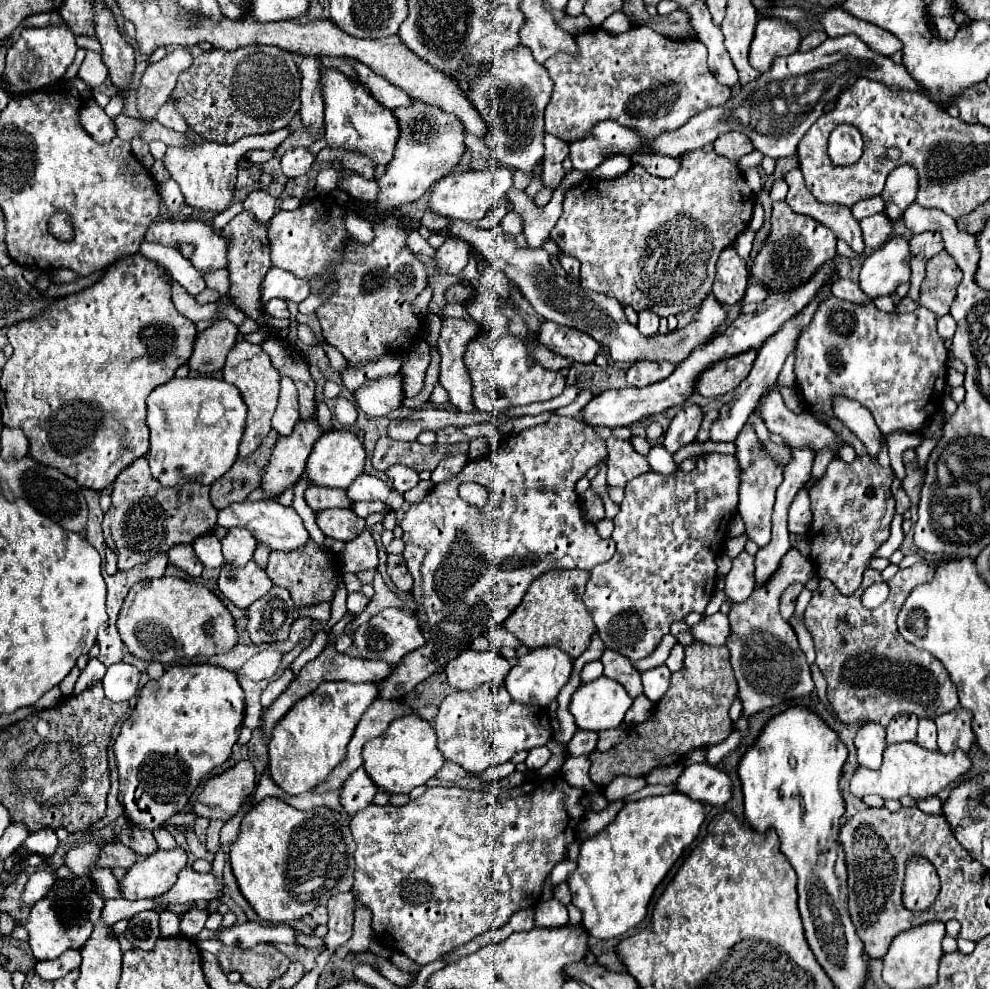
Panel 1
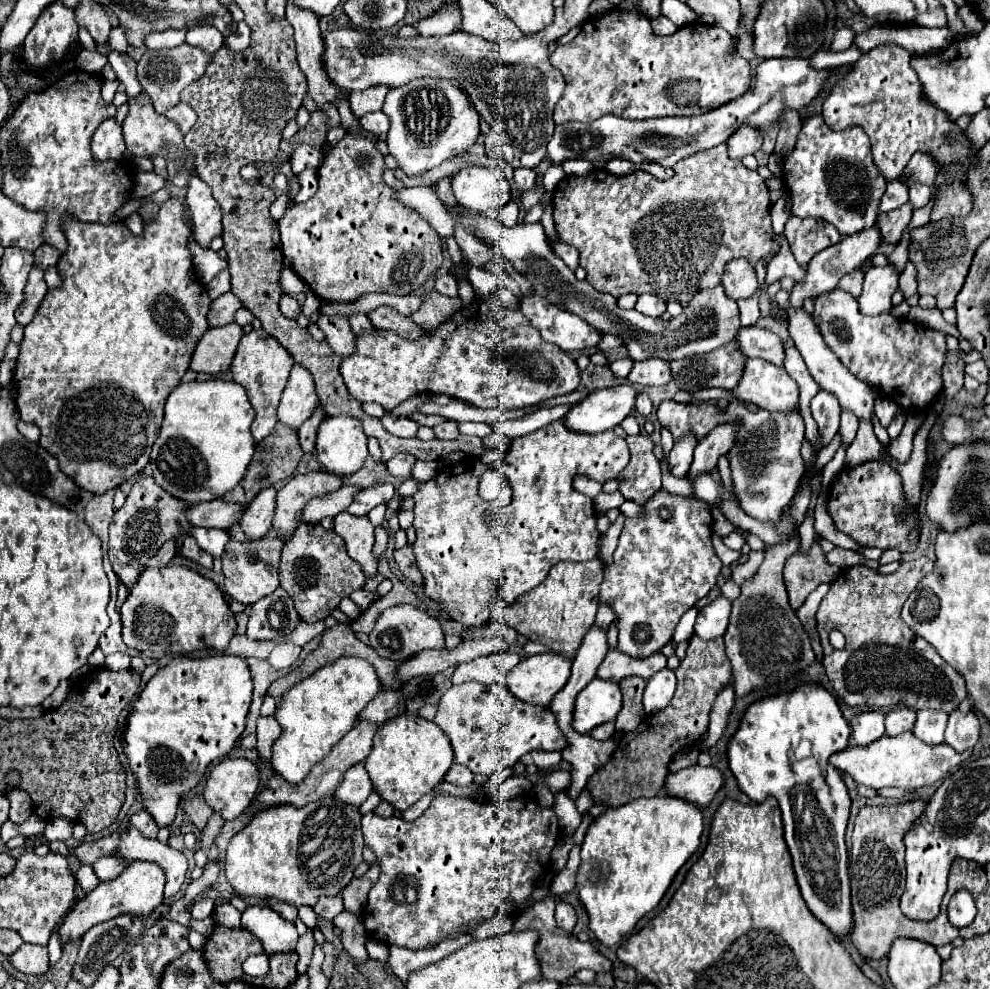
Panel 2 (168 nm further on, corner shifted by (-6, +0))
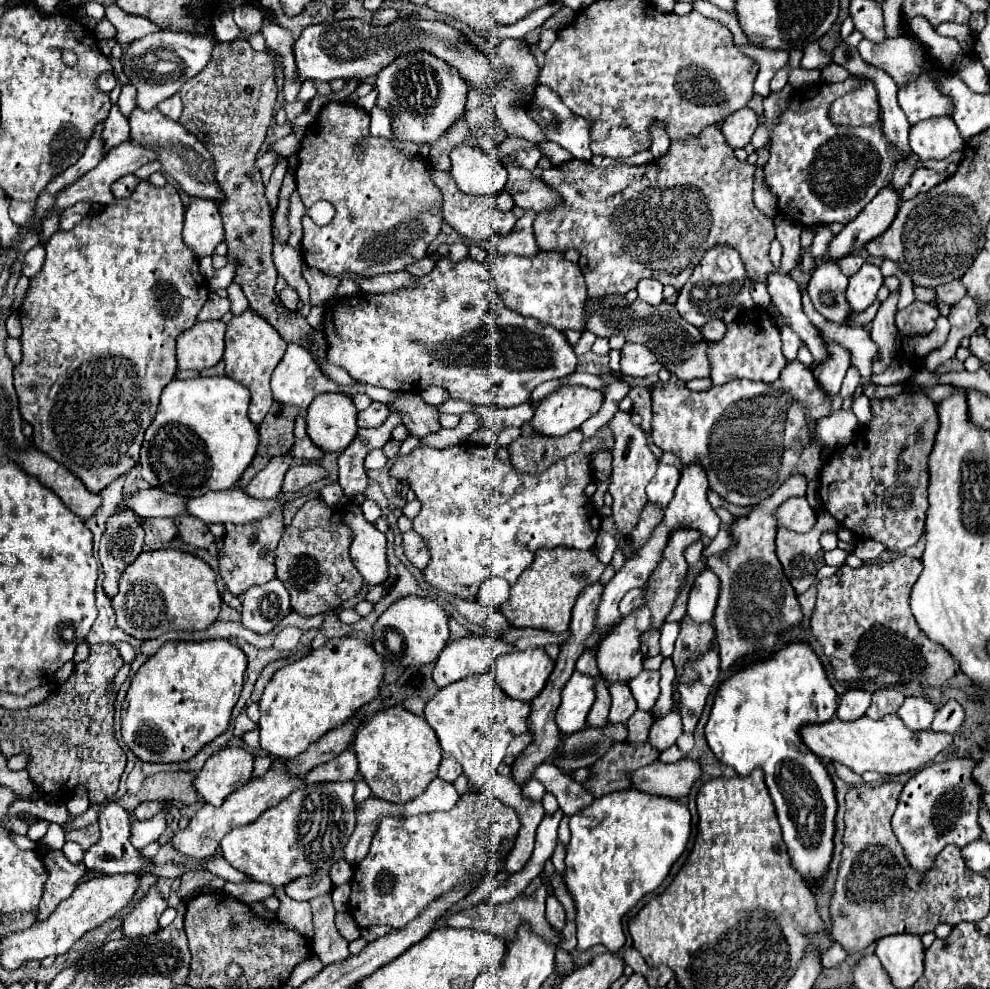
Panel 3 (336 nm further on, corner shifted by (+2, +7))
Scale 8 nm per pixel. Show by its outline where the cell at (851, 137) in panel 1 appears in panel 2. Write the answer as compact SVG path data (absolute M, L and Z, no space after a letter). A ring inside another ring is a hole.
M821 113L803 121L795 147L783 157L783 179L785 179L787 193L791 195L791 215L823 219L831 223L841 235L853 235L863 229L869 229L879 215L879 203L887 189L885 177L873 163L871 141L865 135L865 131L861 129L831 131L825 125Z

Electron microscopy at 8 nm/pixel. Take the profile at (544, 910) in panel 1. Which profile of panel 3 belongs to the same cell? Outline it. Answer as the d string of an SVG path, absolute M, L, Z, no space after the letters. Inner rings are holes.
M553 894L547 896L547 920L557 930L561 930L565 926L565 908Z

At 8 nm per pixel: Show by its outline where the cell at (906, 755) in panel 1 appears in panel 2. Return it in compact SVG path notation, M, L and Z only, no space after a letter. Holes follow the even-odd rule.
M911 731L897 735L897 737L887 737L883 735L881 739L869 743L867 747L845 747L843 751L831 755L829 763L837 767L843 773L849 773L855 783L863 783L873 789L881 787L899 787L899 789L919 789L925 785L933 785L941 781L945 775L951 773L957 765L961 765L971 751L957 753L953 747L947 743L941 745L929 745L919 741Z

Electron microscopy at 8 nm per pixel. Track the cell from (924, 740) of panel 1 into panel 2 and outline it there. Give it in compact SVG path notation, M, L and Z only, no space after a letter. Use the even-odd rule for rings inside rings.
M921 709L921 711L917 711L913 735L925 743L939 745L939 743L943 743L945 725L947 725L947 713L945 711Z

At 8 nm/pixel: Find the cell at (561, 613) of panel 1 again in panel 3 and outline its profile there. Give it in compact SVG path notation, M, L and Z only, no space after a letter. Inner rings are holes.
M571 548L541 550L541 552L535 554L533 564L519 576L517 584L511 588L511 594L509 594L507 602L503 602L499 610L505 614L509 624L515 626L515 628L539 628L539 630L547 630L547 632L553 632L553 634L567 632L569 630L569 620L571 620L571 608L577 602L577 596L589 584L593 584L593 580L599 580L599 576L603 574L605 568L607 566L591 550L571 550Z

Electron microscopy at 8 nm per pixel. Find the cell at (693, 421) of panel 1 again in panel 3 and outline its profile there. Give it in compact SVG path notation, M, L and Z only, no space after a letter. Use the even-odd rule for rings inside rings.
M659 464L657 474L647 486L647 498L661 506L667 506L679 484L679 470L673 464Z

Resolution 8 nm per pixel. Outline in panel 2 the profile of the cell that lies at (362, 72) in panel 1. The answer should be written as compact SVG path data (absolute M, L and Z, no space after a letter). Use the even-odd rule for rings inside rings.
M385 85L369 87L363 91L353 91L353 95L349 95L351 113L359 119L363 113L379 111L383 107L383 99L385 99L387 91L389 91L389 87L385 87Z

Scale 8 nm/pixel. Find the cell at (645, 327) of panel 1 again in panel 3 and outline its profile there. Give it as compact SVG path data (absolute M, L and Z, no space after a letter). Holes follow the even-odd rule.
M641 280L635 290L639 300L645 300L647 304L657 304L657 300L663 300L663 286L657 280Z

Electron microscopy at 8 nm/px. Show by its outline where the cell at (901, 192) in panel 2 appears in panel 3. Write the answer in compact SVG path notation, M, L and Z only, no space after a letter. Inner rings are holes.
M901 164L901 166L899 166L899 168L895 168L895 172L893 172L893 180L891 180L889 188L893 186L895 190L901 190L901 188L903 188L903 186L909 182L911 174L913 174L911 164Z

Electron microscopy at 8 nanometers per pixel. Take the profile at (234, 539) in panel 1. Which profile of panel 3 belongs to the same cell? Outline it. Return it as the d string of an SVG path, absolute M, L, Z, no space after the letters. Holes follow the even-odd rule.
M277 456L273 458L261 472L257 472L253 476L253 480L247 484L245 492L257 500L267 500L267 498L275 498L281 492L281 484L283 484L283 476L289 470L291 464L291 456Z

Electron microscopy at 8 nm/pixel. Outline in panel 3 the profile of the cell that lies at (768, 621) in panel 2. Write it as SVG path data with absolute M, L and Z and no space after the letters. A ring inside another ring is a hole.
M791 476L747 518L737 518L733 528L729 528L733 536L733 548L729 548L721 558L707 560L707 566L721 580L721 594L713 616L715 642L721 648L721 670L729 670L745 656L757 656L761 660L769 658L771 638L781 638L787 628L793 628L803 620L797 594L793 592L793 586L785 578L783 568L775 556L775 520L771 514L783 500L791 496L805 496L805 488L805 476Z

